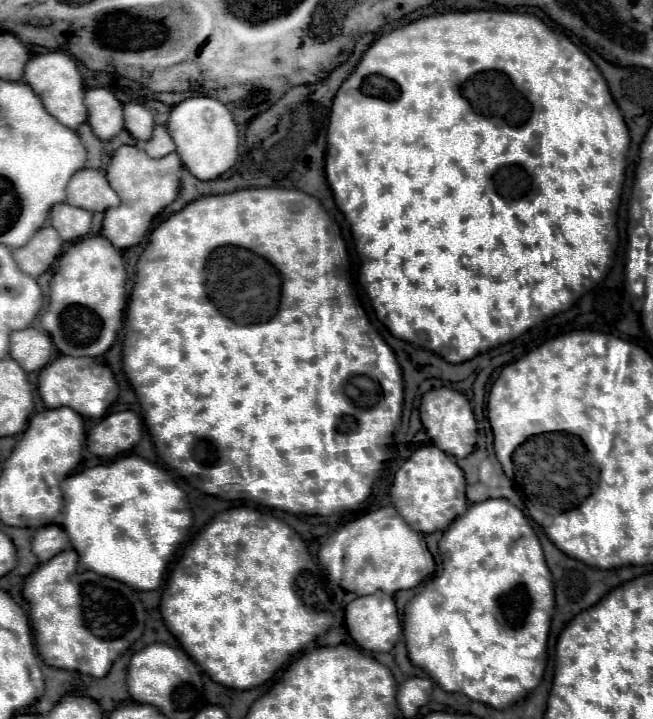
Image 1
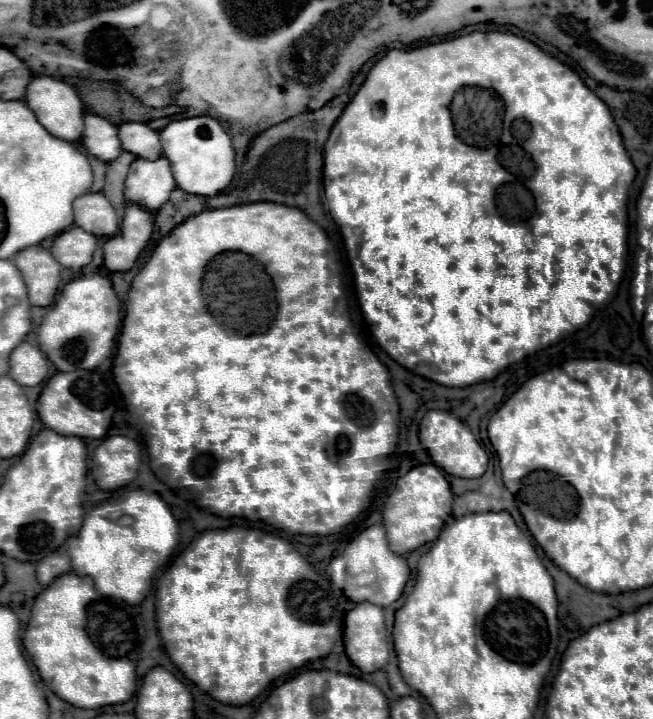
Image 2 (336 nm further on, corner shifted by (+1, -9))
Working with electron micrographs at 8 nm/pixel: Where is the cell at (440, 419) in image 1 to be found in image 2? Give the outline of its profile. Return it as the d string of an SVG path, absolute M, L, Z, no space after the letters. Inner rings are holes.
M429 410L423 416L421 424L419 424L419 438L421 438L423 448L433 458L435 466L443 468L451 476L479 478L487 470L487 454L485 454L485 450L477 444L475 436L467 428L467 424L463 420L459 420L457 416L453 416L451 412Z

